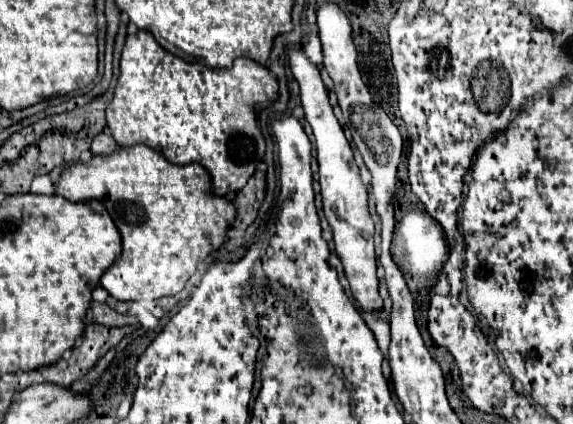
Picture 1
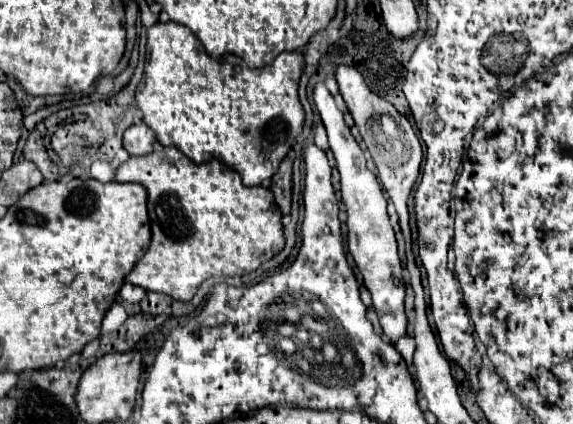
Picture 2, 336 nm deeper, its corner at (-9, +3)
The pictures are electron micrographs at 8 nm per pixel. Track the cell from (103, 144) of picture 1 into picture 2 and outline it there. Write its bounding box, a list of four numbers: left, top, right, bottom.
[124,123,156,155]

